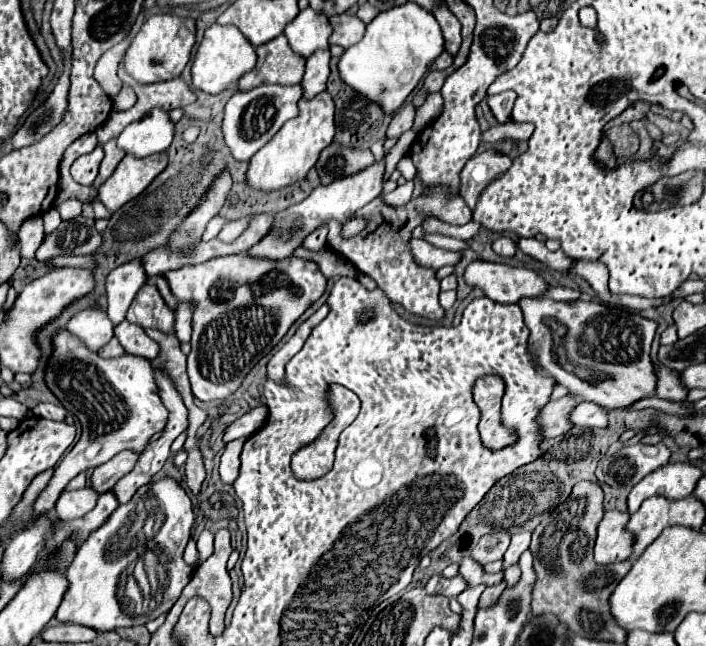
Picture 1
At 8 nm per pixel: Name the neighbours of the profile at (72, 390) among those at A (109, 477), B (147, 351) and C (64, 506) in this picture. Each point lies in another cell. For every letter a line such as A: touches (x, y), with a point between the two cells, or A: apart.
A: touches (115, 455)
B: touches (139, 356)
C: touches (55, 502)

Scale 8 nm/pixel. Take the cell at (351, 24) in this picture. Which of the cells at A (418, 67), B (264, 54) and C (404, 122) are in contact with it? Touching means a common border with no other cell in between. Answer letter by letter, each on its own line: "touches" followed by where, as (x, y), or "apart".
A: touches (360, 40)
B: apart
C: apart

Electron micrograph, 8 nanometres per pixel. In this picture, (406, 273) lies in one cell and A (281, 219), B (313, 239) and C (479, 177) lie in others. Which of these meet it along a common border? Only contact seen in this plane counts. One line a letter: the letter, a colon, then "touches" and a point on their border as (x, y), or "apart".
A: touches (365, 205)
B: touches (327, 234)
C: touches (464, 200)

